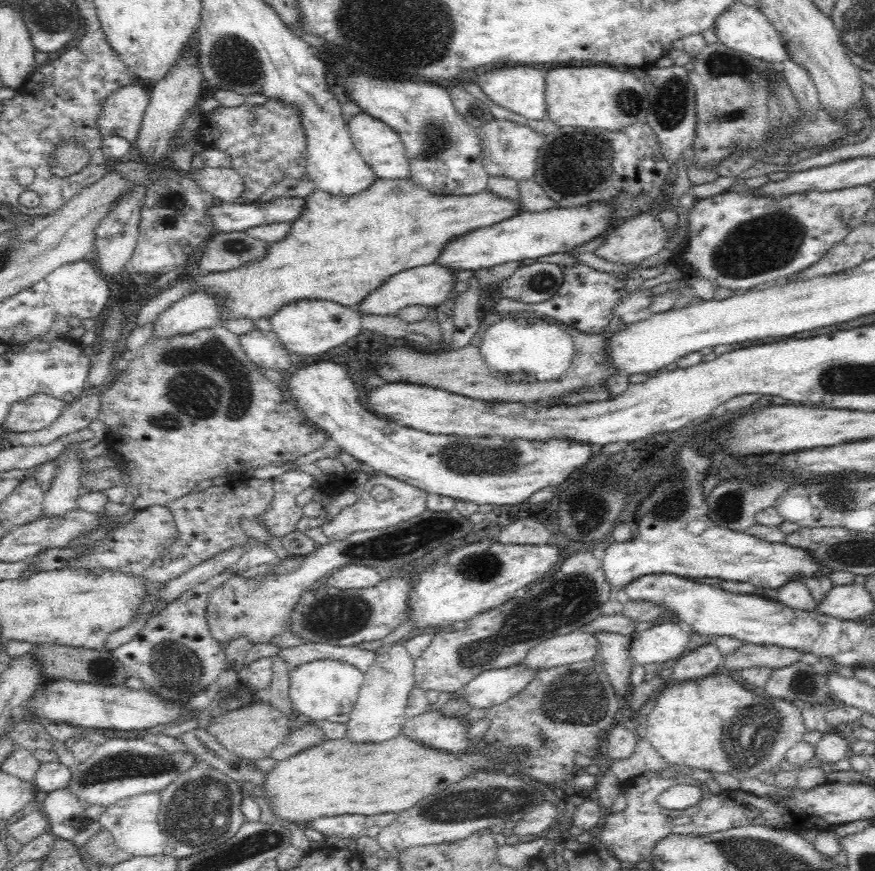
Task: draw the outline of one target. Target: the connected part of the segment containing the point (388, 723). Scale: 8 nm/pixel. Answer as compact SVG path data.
M401 641L394 643L385 654L376 655L365 673L349 722L345 724L347 734L344 738L357 744L380 744L400 736L408 719L407 699L415 686L414 662Z

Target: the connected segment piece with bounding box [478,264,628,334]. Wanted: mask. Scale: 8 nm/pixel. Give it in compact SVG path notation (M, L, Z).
M584 264L568 266L568 268L564 268L563 283L552 298L530 303L510 300L510 298L502 296L492 306L492 310L478 317L478 321L482 324L485 318L490 315L490 312L500 312L500 314L506 314L506 312L541 312L546 316L550 316L550 318L555 318L558 322L578 328L581 332L600 334L603 332L604 326L612 320L612 308L620 302L627 286L627 282L616 279L611 273L598 272L598 270Z

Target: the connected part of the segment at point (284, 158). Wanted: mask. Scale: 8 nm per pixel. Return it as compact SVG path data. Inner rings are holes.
M272 96L263 104L244 103L240 106L232 106L232 108L219 105L205 112L204 116L206 121L202 124L196 141L200 142L204 148L218 149L231 156L231 167L242 177L244 183L245 190L241 197L245 203L258 202L262 193L286 177L292 179L306 177L307 140L301 123L301 112L283 98Z

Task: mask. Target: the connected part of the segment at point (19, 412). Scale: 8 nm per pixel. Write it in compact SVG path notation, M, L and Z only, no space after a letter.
M46 394L29 396L9 408L3 428L12 432L34 432L52 424L67 403Z

